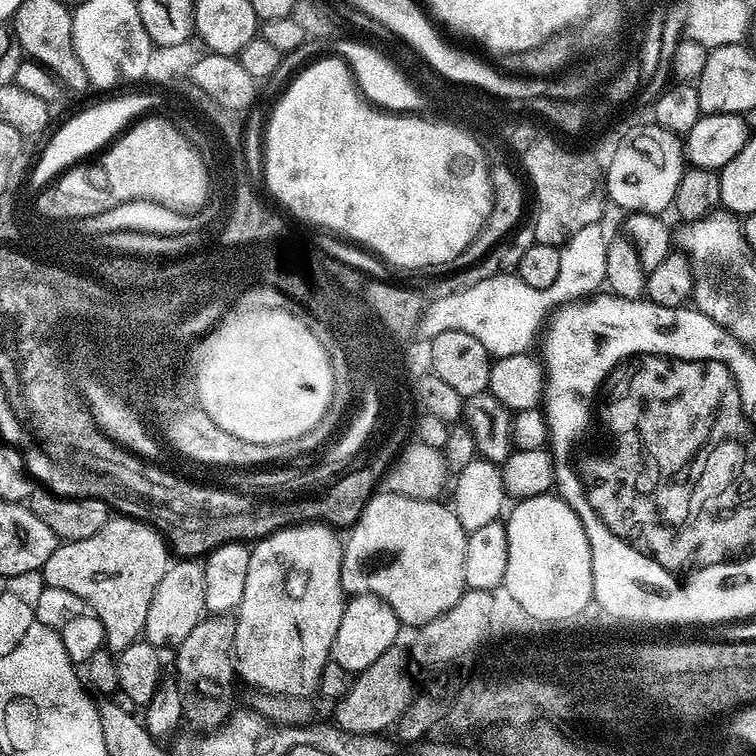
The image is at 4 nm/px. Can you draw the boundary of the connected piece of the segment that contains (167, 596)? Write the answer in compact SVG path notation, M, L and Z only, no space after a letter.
M180 558L169 563L154 598L150 598L150 610L146 610L146 626L143 639L159 648L177 649L206 616L206 578L204 565L196 558Z

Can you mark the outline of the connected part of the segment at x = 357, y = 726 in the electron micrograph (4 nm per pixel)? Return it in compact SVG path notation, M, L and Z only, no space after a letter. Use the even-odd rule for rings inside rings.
M397 647L386 650L381 658L366 670L357 673L353 679L350 691L343 699L335 701L336 717L334 723L343 732L350 734L384 734L395 725L396 719L406 710L406 706L414 697L406 676L406 670L398 659ZM388 728L388 729L387 729Z

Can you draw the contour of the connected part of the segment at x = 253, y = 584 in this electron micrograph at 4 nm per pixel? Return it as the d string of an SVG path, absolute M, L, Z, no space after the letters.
M302 524L290 528L283 528L273 536L266 536L257 540L250 548L250 570L246 570L246 590L242 590L242 602L234 616L236 625L236 670L241 681L253 684L264 692L273 692L276 696L308 696L320 687L322 670L328 665L334 646L334 638L338 634L338 626L342 626L342 614L346 603L346 593L340 581L340 567L342 566L342 540L333 529L326 524Z

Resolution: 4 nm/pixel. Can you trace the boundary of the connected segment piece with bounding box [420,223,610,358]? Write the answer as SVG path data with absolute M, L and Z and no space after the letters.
M603 223L582 226L578 234L563 244L564 261L562 270L558 270L558 278L554 278L554 286L526 286L520 276L507 276L507 271L502 270L496 276L482 278L482 282L474 282L474 286L466 286L466 290L458 290L431 301L420 320L422 330L433 336L446 330L462 330L474 334L474 338L478 338L478 342L482 342L494 358L528 352L536 335L538 340L545 331L554 310L601 291L606 278L606 250L610 239L609 233L604 233L604 227Z

